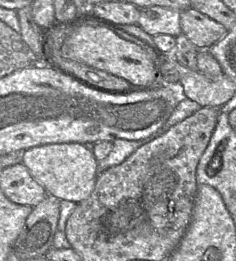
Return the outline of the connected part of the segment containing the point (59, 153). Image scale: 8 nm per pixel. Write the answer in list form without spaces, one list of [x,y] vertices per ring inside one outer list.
[[[79,143],[49,144],[28,149],[22,153],[21,163],[45,188],[48,195],[76,204],[90,196],[98,176],[98,161],[92,150]]]

